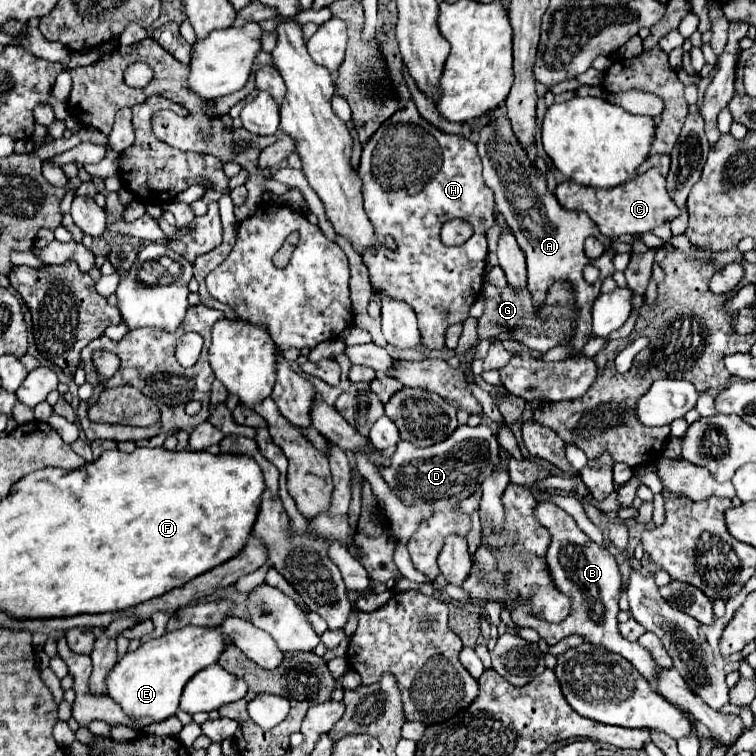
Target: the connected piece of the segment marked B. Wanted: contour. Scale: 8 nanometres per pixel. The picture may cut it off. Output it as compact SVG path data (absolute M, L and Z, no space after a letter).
M554 502L538 504L534 514L540 520L540 524L546 526L550 530L550 534L552 534L552 542L550 542L550 548L548 548L548 554L546 554L548 568L550 568L554 584L566 596L572 598L572 612L570 612L570 616L564 622L550 624L550 622L544 622L542 618L534 618L530 614L530 606L528 604L516 604L510 610L512 620L518 626L534 628L550 646L560 642L562 638L566 638L570 634L578 634L586 642L596 644L596 624L598 624L598 620L602 624L602 622L612 622L618 616L618 596L620 596L620 586L622 586L618 562L614 560L612 554L608 554L606 548L594 544L578 528L574 518L570 514L566 514Z

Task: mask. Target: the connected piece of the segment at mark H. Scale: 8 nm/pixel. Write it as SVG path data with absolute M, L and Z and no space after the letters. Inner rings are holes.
M408 102L366 142L358 174L362 178L364 210L374 224L375 232L382 237L391 236L396 242L396 250L380 246L378 250L366 254L364 264L370 272L372 288L376 292L386 292L390 296L396 296L398 300L408 302L418 316L422 344L430 350L440 350L444 348L444 330L450 324L464 322L468 318L470 306L480 296L484 284L488 254L484 232L486 228L494 226L496 204L492 190L482 180L482 162L476 146L462 136L452 136L436 130L436 126L432 126L418 114L416 104ZM454 218L464 218L466 222L470 222L474 226L474 236L462 246L448 248L440 242L440 228L444 222Z

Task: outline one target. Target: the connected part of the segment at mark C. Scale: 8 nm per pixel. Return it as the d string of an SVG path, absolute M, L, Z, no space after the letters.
M652 168L644 174L634 176L632 180L610 188L588 188L576 182L562 182L554 190L558 202L566 210L584 210L600 228L600 232L608 238L618 238L620 234L644 234L650 232L652 228L672 222L674 218L680 216L680 208L672 202L666 190L666 178L660 174L658 168Z

